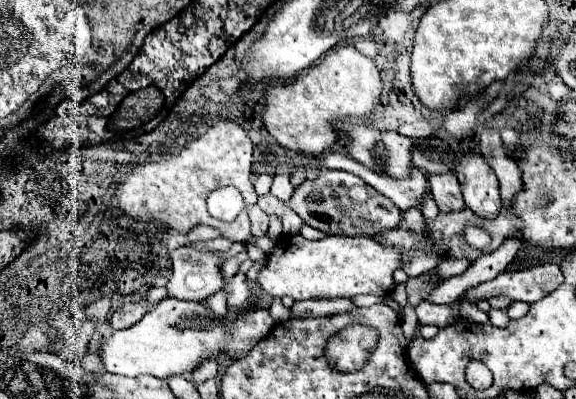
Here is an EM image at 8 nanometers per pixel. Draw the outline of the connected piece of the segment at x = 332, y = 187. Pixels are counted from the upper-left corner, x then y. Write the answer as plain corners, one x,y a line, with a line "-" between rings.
325,169
317,179
305,179
287,201
307,225
329,235
367,235
375,237
381,229
391,229
401,223
401,211
363,179
347,171

